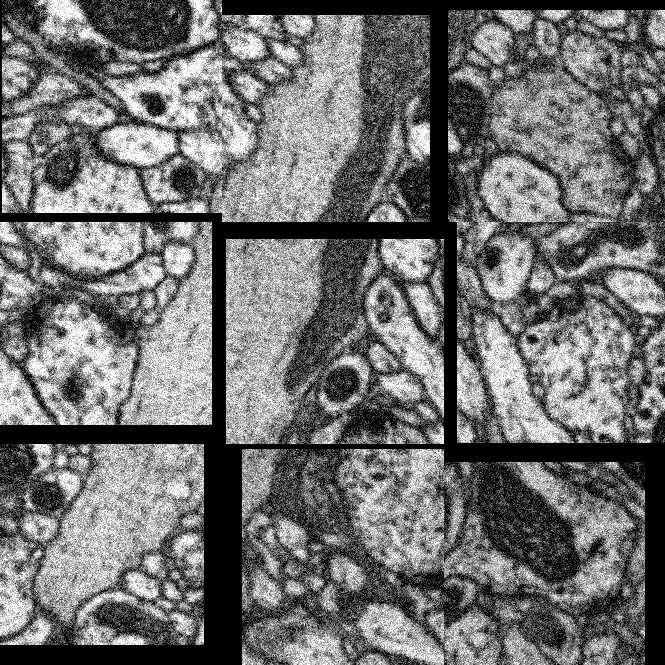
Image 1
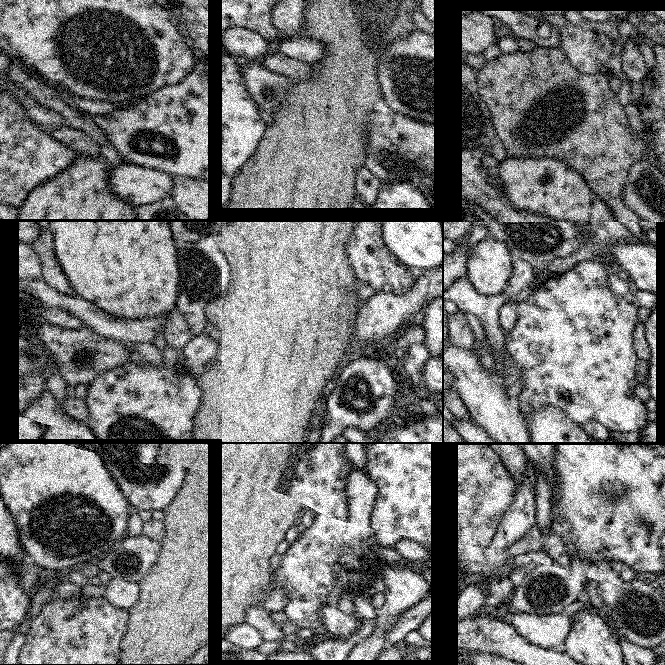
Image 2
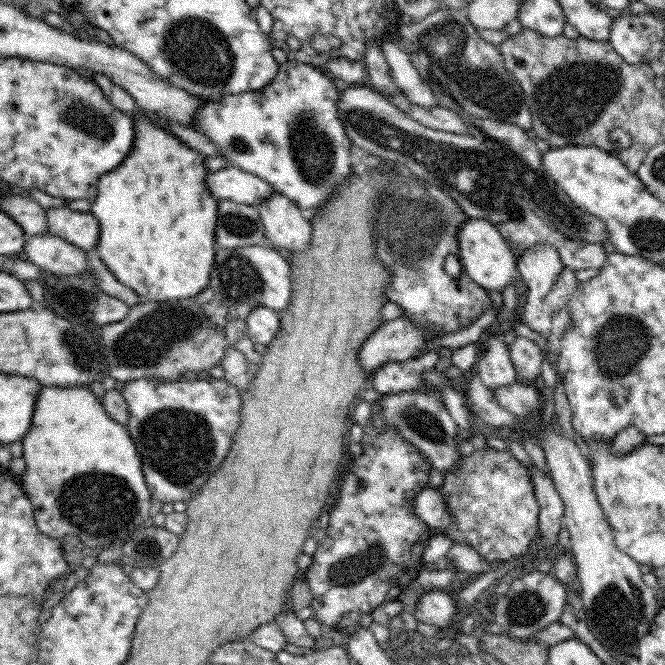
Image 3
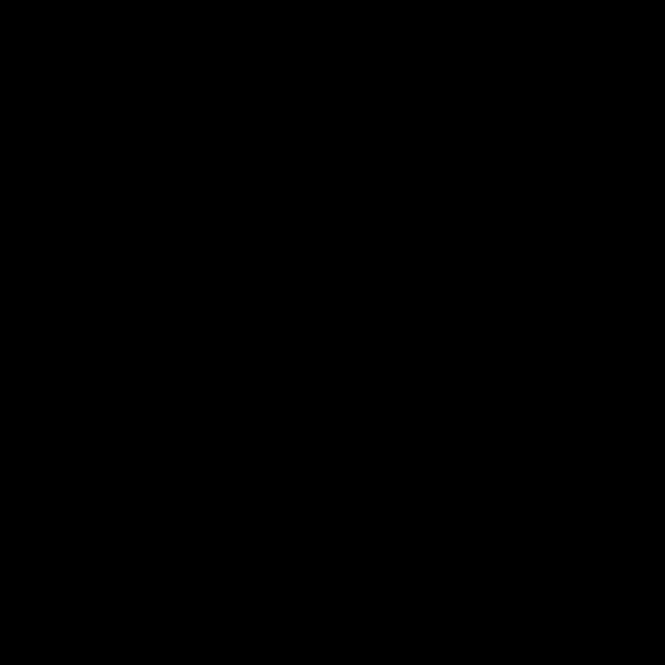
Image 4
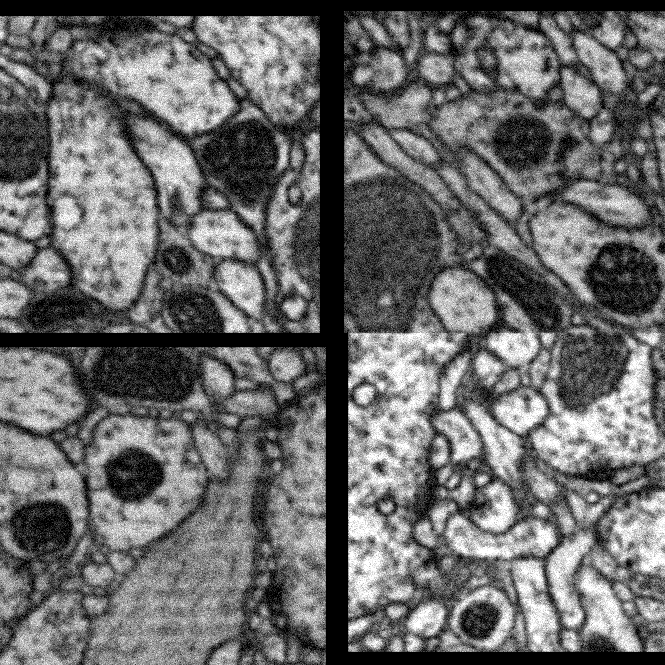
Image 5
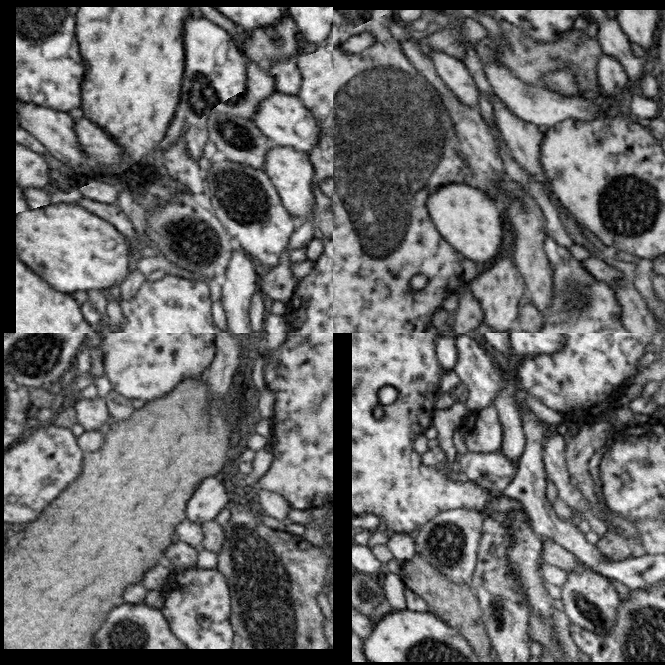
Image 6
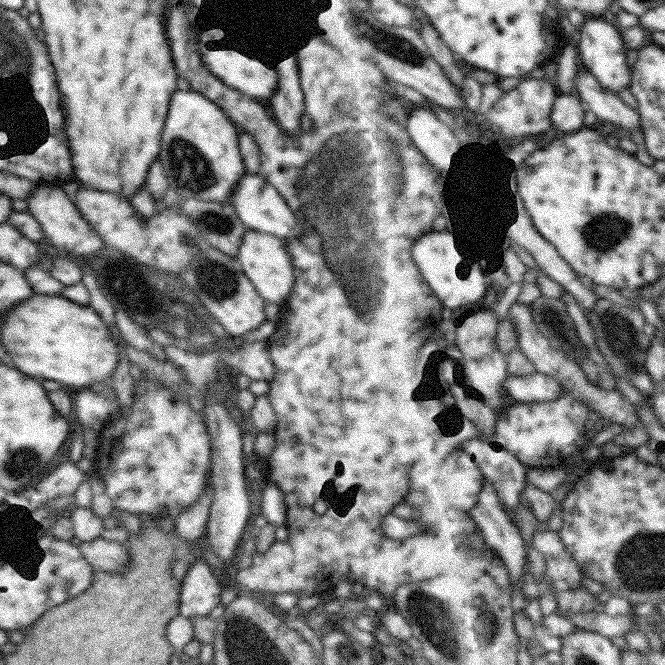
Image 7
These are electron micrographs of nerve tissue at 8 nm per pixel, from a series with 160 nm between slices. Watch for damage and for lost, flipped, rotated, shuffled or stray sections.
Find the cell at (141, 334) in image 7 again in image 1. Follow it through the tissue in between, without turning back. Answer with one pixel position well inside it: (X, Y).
(82, 364)

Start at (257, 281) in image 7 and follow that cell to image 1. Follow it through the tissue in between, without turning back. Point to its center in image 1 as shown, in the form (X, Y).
(215, 154)

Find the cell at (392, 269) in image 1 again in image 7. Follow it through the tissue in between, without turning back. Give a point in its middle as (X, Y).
(448, 266)

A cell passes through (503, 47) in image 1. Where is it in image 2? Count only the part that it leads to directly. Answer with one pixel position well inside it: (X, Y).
(473, 33)

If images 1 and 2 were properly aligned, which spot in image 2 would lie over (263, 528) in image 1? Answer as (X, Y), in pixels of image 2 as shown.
(306, 542)

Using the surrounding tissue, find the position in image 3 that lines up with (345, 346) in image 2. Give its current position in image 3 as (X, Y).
(397, 356)

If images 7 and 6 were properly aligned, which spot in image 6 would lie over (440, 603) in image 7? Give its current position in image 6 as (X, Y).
(454, 535)

